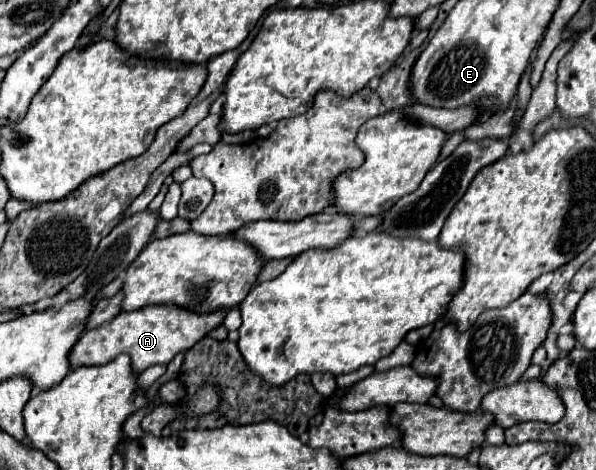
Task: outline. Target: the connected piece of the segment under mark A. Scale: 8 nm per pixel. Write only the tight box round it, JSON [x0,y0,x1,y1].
[68,306,224,374]

